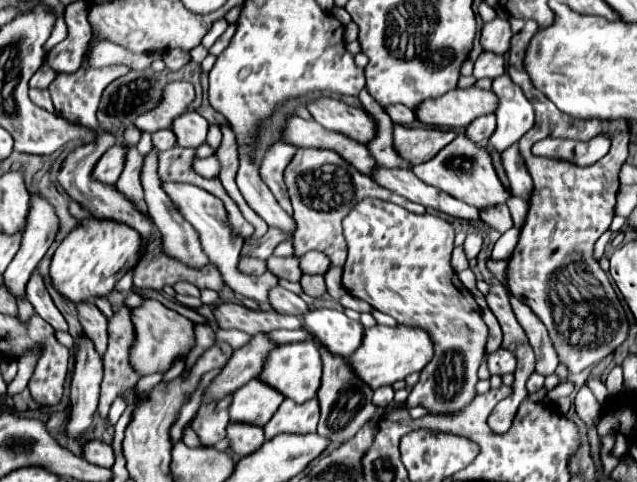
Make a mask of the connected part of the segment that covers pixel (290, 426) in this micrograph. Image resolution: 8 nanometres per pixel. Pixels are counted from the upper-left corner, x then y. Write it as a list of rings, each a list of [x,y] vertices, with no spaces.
[[[311,398],[303,404],[295,404],[293,400],[283,400],[273,418],[263,426],[265,440],[275,438],[279,432],[287,434],[313,434],[319,420],[319,402]]]

